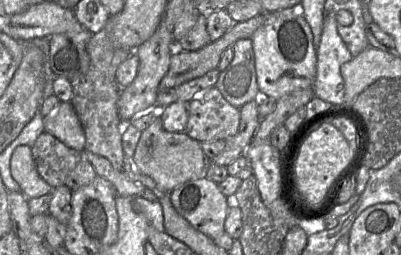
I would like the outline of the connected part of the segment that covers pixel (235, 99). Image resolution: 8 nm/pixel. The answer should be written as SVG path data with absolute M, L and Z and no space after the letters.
M240 39L233 44L232 48L233 59L229 66L219 73L215 87L228 103L238 109L250 101L257 101L258 104L260 96L264 95L259 92L257 86L252 40Z

